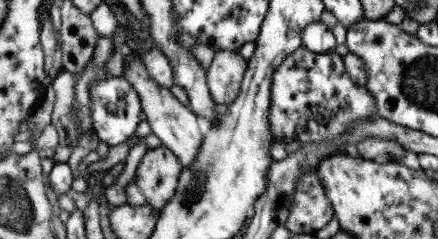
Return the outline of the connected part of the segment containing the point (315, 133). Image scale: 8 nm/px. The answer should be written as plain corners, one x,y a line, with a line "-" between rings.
303,45
288,54
271,75
268,125
273,143
281,142
287,156
304,142
321,142
350,133
352,124
376,113
376,102
364,86
357,86
345,72
342,56
319,54

